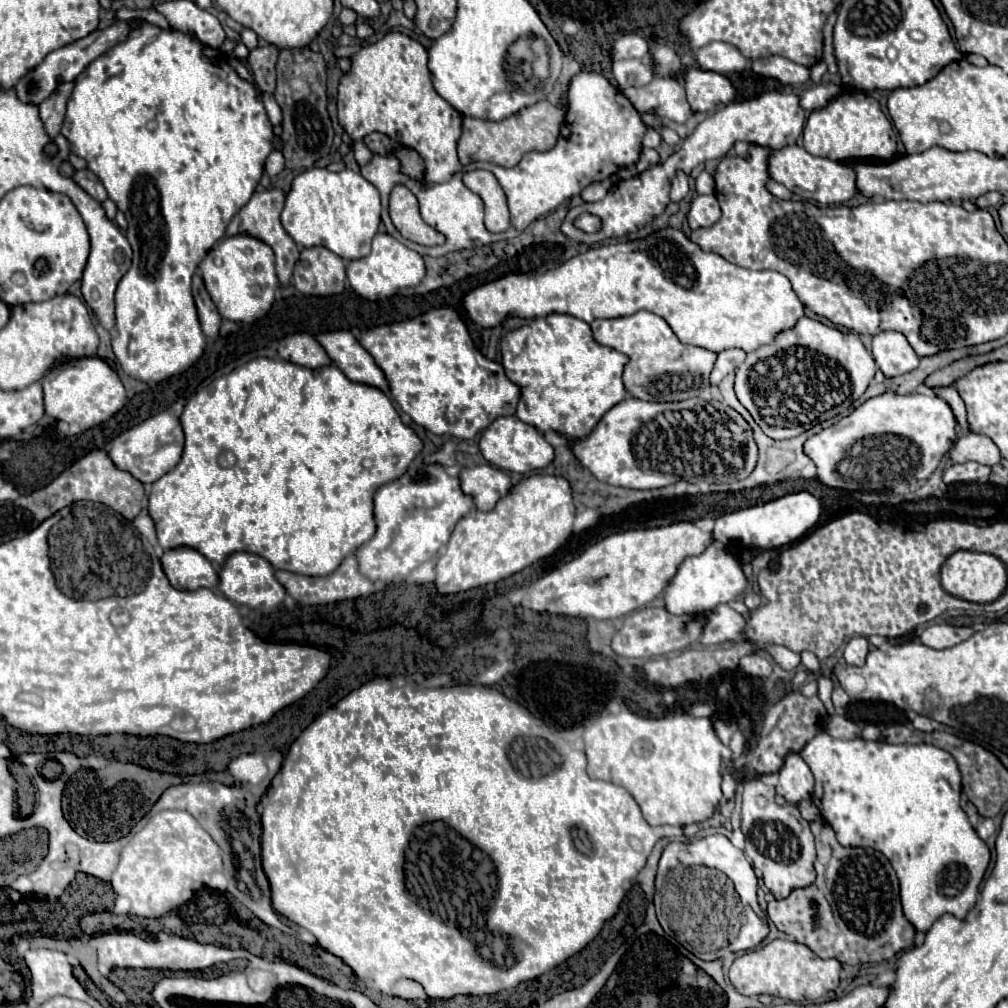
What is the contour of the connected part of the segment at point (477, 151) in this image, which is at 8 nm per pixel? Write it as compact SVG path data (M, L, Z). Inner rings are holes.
M546 99L532 107L518 111L516 115L502 121L484 121L476 117L464 117L462 137L458 141L458 157L462 165L474 161L490 161L500 167L514 167L524 153L530 151L550 151L560 135L560 125L564 121L564 111L550 105Z

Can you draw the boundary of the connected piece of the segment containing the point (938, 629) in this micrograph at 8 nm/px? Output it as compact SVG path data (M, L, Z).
M930 625L920 633L920 641L932 649L946 649L952 645L962 643L972 635L972 629L968 627L954 627L954 625Z

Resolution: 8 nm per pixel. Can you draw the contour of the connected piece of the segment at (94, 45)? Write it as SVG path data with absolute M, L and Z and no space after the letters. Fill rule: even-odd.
M118 21L118 23L114 23L114 25L108 27L108 29L102 29L102 31L98 29L98 31L90 33L90 35L86 35L86 37L82 37L82 39L70 43L70 45L64 45L64 47L60 47L60 49L48 53L48 55L44 57L44 61L42 61L38 67L34 67L32 71L28 71L28 73L16 83L14 91L16 91L18 99L20 99L22 103L40 105L44 99L48 99L48 97L56 91L58 85L68 83L68 81L74 81L74 79L86 69L86 65L88 65L90 61L94 61L96 57L100 57L104 51L108 51L108 49L110 49L112 45L116 45L118 41L126 39L126 35L128 35L130 29L132 29L130 23L126 23L126 21L120 23L120 21Z

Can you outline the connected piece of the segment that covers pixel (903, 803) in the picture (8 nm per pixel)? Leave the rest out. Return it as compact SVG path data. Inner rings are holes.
M822 731L806 743L800 757L808 763L816 777L812 801L820 809L822 819L834 829L838 843L842 847L870 847L886 855L892 863L900 881L904 915L916 931L928 931L944 913L964 919L976 903L978 887L990 863L990 851L976 835L966 813L960 809L958 801L962 793L962 777L956 759L948 751L926 743L892 745L864 739L844 741Z

